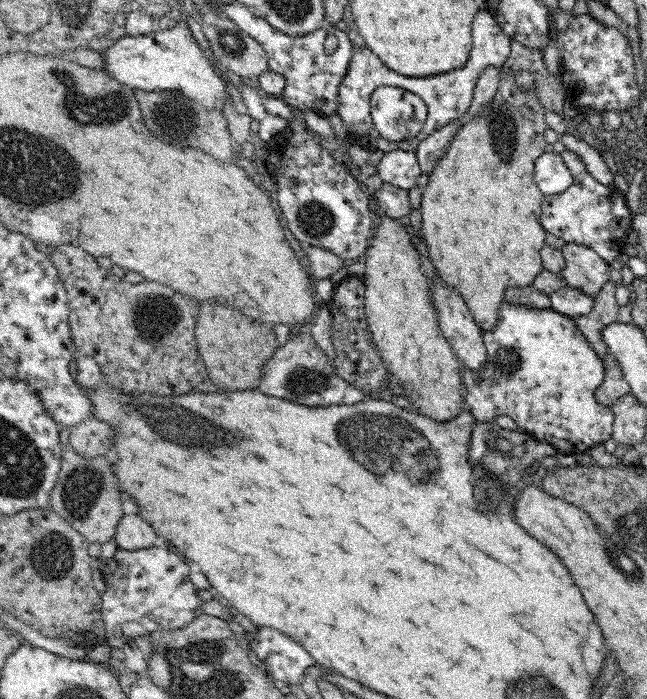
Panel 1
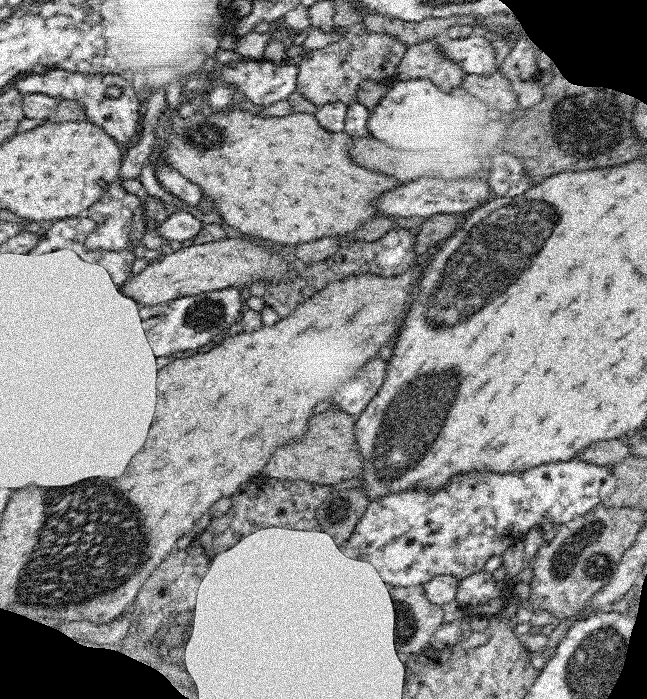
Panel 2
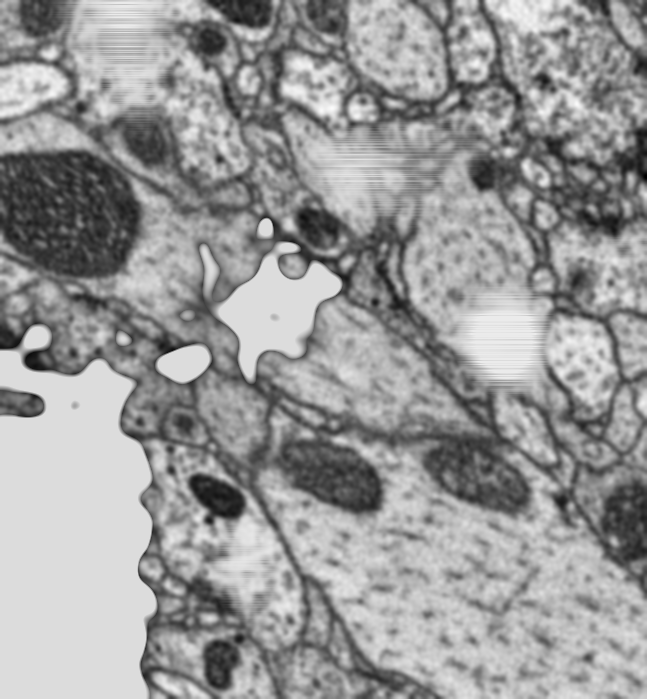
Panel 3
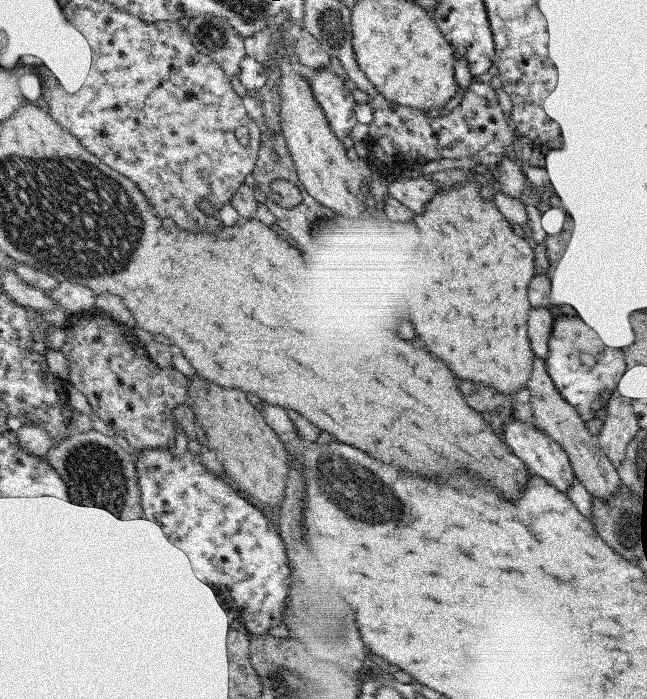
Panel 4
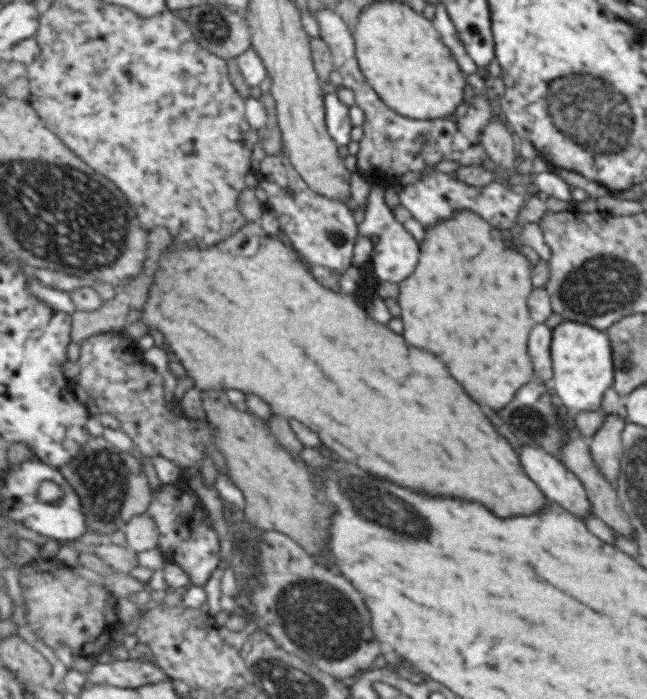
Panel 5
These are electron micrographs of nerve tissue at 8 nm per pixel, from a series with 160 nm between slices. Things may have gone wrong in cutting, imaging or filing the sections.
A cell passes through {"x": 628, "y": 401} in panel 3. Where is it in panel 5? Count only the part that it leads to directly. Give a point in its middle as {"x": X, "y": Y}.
{"x": 607, "y": 445}

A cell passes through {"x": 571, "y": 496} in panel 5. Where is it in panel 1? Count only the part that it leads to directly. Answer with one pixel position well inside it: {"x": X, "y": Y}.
{"x": 456, "y": 322}

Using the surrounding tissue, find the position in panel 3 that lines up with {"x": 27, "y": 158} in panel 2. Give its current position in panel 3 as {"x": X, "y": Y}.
{"x": 391, "y": 3}

